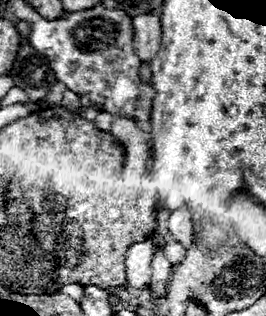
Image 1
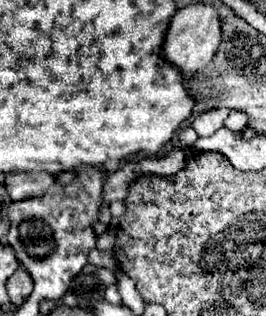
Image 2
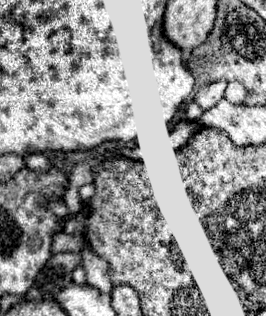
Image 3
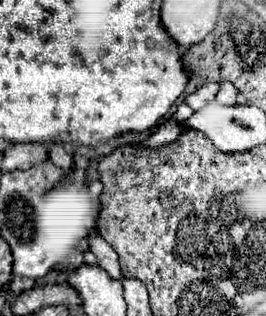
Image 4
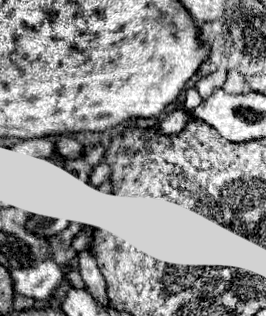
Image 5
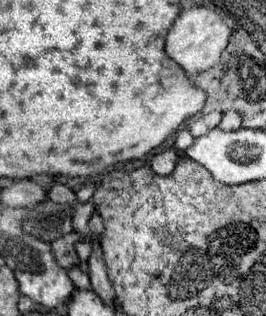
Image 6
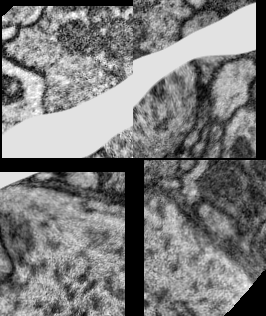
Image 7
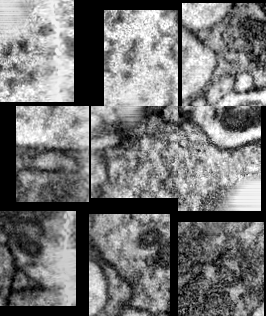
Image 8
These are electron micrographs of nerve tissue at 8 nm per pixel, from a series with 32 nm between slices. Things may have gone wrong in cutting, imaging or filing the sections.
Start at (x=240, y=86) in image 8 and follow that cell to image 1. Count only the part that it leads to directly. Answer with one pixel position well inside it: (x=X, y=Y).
(x=174, y=251)

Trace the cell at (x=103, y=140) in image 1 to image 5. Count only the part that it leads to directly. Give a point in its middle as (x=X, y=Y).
(x=214, y=212)

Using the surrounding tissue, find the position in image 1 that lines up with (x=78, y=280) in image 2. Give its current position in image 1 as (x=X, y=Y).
(x=41, y=64)

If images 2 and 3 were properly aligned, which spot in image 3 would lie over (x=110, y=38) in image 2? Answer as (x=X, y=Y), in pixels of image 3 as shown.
(x=75, y=26)

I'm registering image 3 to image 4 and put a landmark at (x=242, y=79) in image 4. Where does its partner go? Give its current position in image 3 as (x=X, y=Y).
(x=250, y=75)

